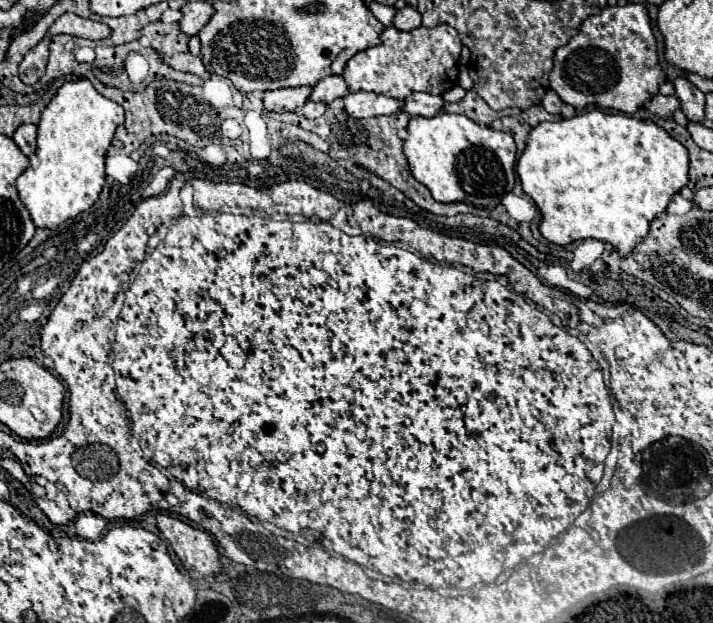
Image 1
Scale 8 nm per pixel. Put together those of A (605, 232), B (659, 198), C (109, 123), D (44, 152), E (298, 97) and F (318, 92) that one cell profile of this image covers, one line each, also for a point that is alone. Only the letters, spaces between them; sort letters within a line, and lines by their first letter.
A B
C D
E
F

